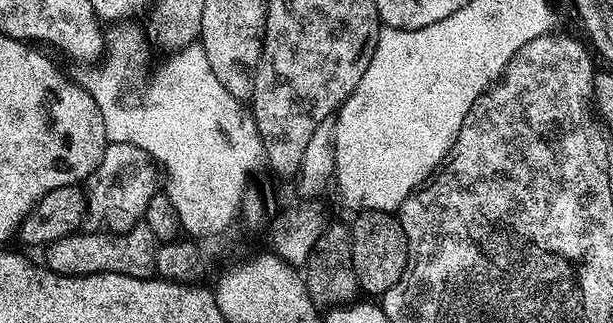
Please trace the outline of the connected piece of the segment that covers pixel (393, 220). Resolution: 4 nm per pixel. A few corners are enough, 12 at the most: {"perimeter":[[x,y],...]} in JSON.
{"perimeter":[[365,209],[350,221],[361,294],[372,299],[408,269],[396,213]]}

